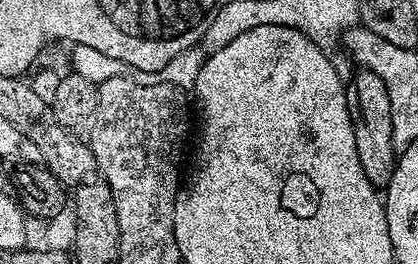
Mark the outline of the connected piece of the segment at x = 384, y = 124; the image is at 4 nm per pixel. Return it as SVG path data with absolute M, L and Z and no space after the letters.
M365 70L355 71L355 76L345 81L346 101L352 118L352 130L356 134L356 154L360 154L360 166L368 174L368 182L382 190L390 183L396 167L396 149L392 142L392 102L388 98L388 86Z

